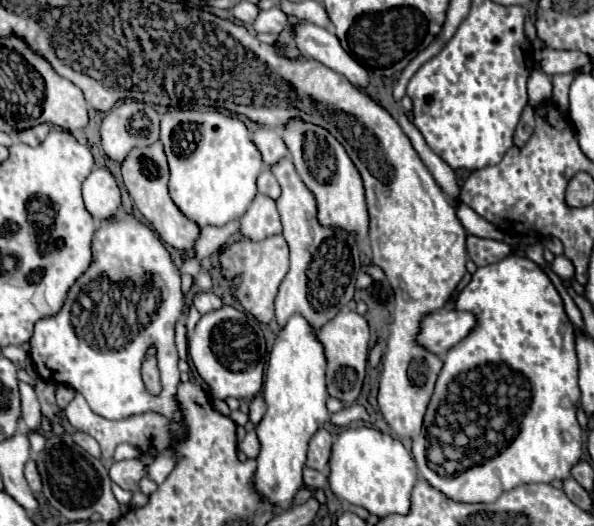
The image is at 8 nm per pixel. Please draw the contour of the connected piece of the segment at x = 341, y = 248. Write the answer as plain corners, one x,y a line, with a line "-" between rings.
284,157
276,165
268,167
282,187
282,195
276,201
280,221
282,221
282,235
290,249
290,269
280,283
276,295
276,321
278,327
284,327
288,317
300,313
312,329
324,327
336,313
348,305
356,291
356,277
360,273
360,249
356,239
342,229
326,229
316,221
316,201
308,187
300,181
292,159

